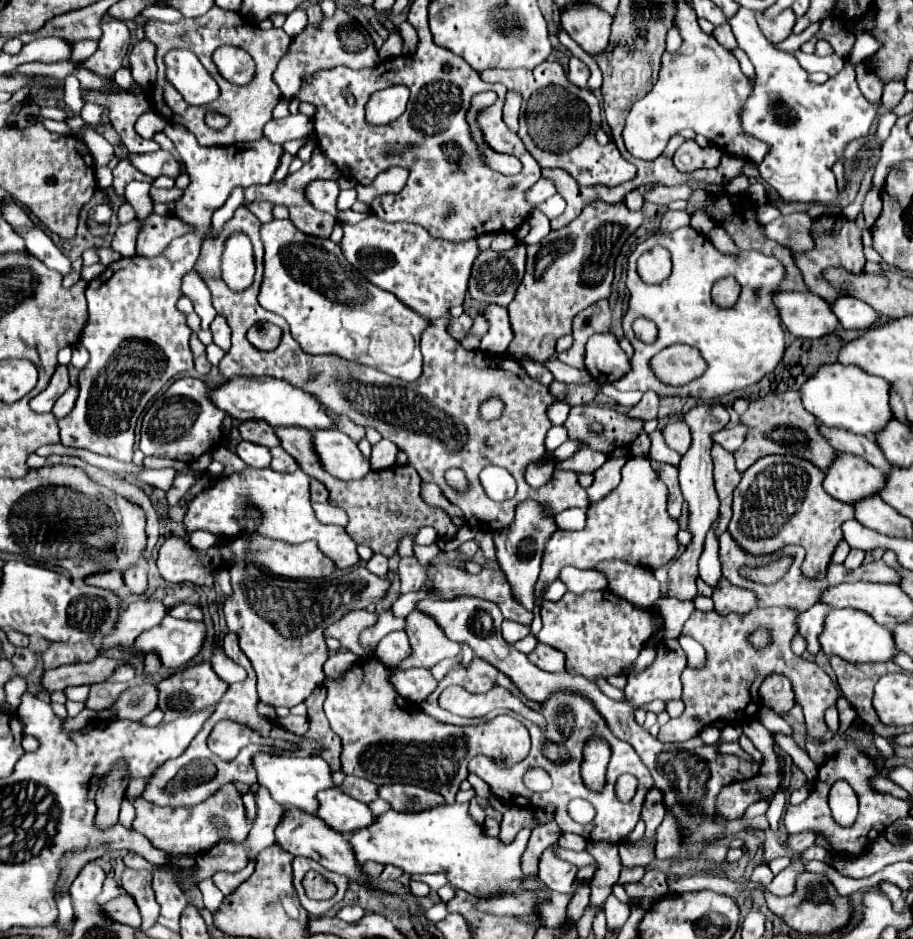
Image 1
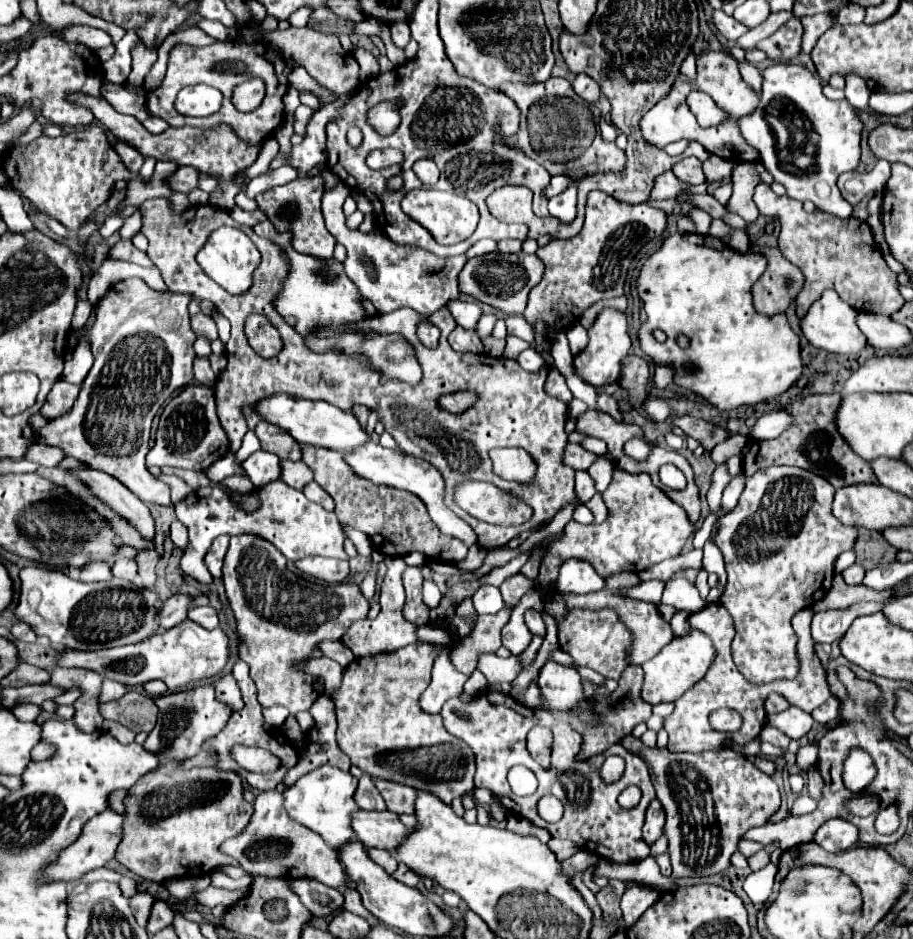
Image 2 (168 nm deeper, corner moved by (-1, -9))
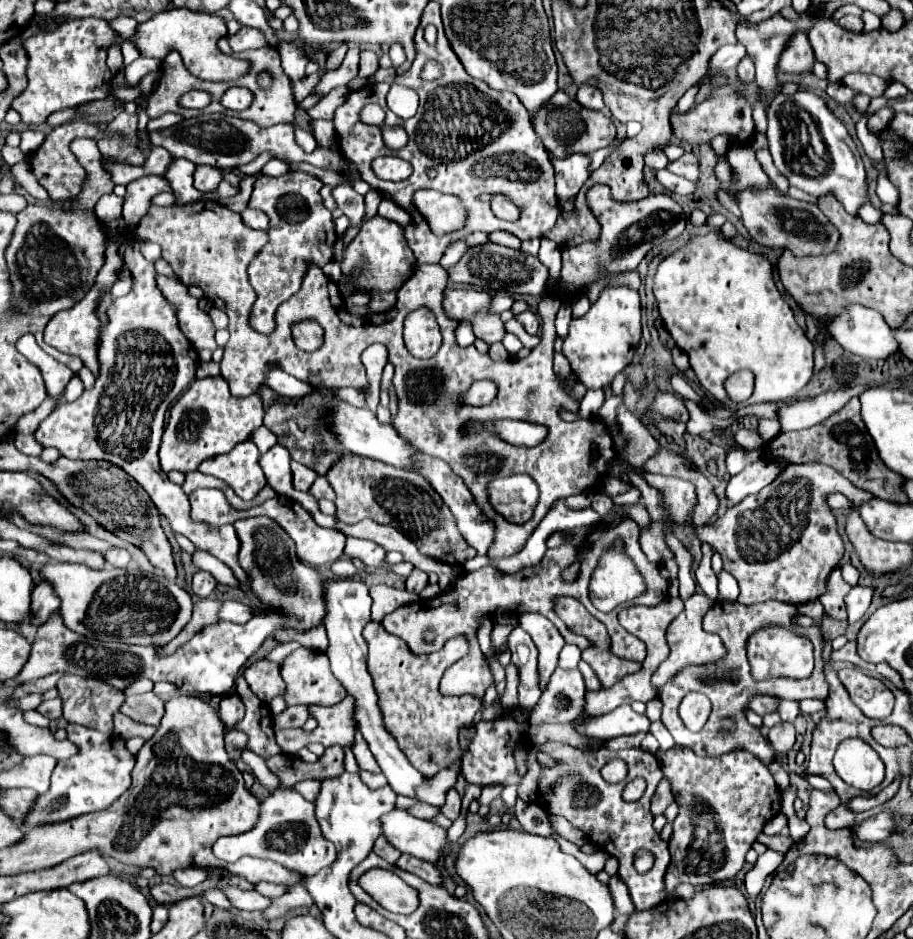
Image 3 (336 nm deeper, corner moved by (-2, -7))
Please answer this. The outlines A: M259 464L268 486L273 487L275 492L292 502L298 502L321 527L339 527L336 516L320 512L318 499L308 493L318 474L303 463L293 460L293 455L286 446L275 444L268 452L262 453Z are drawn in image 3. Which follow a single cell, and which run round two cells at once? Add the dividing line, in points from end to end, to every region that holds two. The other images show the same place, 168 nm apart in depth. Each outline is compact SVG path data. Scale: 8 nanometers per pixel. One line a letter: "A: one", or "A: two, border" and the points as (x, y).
A: two, border (292, 459), (289, 462), (292, 484), (297, 489), (307, 492)

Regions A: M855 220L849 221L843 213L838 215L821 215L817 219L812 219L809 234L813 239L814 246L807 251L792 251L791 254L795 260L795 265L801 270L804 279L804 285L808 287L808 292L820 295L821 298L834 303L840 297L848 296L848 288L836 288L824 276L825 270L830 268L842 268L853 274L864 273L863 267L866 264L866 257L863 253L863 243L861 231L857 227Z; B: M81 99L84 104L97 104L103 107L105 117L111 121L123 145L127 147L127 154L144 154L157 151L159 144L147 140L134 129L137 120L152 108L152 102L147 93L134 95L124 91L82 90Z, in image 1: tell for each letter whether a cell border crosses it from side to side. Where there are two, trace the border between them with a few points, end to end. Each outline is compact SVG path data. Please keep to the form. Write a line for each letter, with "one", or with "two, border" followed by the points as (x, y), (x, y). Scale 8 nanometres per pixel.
A: one
B: one

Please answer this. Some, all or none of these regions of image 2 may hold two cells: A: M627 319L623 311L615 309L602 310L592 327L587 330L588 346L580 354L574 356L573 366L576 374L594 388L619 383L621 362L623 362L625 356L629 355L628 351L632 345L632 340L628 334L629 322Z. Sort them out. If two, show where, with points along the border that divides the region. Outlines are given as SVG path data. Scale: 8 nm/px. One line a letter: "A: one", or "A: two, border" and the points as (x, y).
A: one

